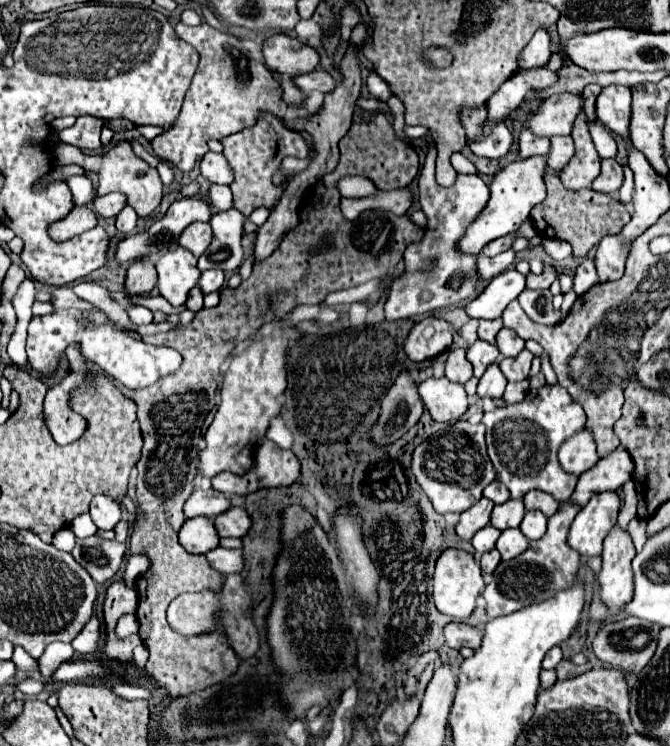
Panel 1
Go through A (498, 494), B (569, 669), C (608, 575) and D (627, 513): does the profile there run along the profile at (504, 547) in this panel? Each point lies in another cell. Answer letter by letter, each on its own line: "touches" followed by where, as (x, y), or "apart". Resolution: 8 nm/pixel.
A: apart
B: apart
C: apart
D: apart

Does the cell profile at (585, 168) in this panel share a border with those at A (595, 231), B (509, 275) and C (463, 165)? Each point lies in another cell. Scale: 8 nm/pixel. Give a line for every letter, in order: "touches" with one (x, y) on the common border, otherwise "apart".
A: touches (568, 188)
B: apart
C: apart

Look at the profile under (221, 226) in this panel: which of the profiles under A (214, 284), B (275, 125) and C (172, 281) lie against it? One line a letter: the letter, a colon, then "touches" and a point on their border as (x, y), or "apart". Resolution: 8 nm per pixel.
A: touches (212, 268)
B: touches (252, 211)
C: touches (197, 265)

